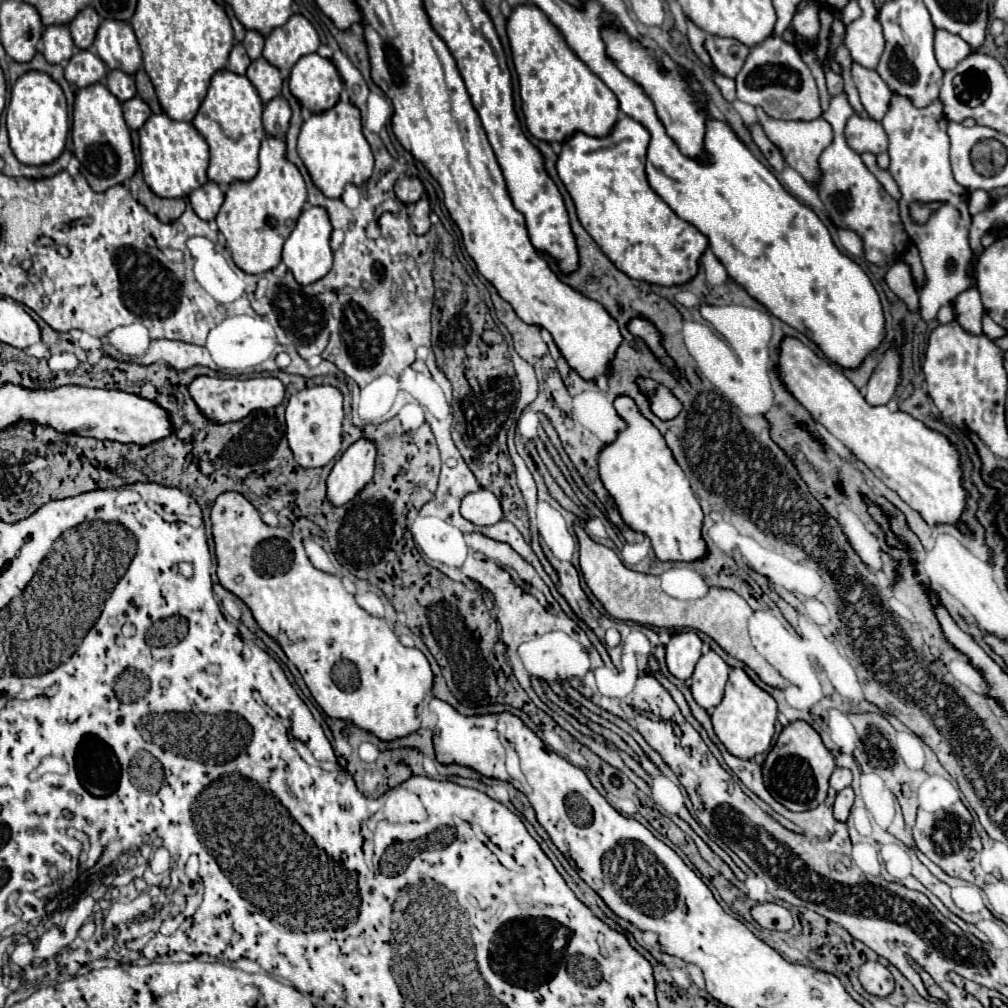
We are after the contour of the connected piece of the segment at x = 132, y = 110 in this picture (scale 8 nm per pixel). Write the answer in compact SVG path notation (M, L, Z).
M134 97L134 99L126 101L126 103L122 103L122 109L124 109L126 125L128 125L130 129L136 129L136 131L138 131L138 129L148 121L148 117L152 115L150 107L148 107L140 97Z

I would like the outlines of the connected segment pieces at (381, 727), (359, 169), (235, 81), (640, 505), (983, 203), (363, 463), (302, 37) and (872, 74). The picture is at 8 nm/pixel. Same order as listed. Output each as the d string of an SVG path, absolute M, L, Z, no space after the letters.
M222 493L214 507L212 507L212 535L214 535L214 545L216 545L216 559L218 559L218 581L224 589L228 589L230 593L234 593L240 601L244 601L258 627L268 633L280 647L282 651L286 653L286 657L296 665L296 669L302 673L302 679L304 683L308 685L312 697L318 701L318 705L324 709L324 713L332 719L344 719L344 721L352 721L356 727L364 729L364 731L370 731L374 733L380 741L394 741L398 737L406 737L414 731L420 729L420 713L422 713L422 701L426 697L426 693L430 691L430 681L432 681L432 669L430 669L430 663L428 659L424 657L424 653L420 649L408 649L404 647L398 637L394 635L392 627L384 621L384 619L376 619L372 615L368 615L364 609L358 607L356 599L352 593L348 593L342 585L342 579L336 577L336 575L330 575L330 573L324 573L324 571L318 571L314 569L314 565L310 563L310 559L306 557L304 553L304 547L302 547L302 541L294 539L290 531L286 531L284 527L270 527L266 523L262 523L258 511L240 495L240 493Z
M338 101L332 109L320 115L312 115L300 129L298 157L308 169L314 185L318 185L318 189L322 189L322 193L326 193L330 199L340 197L344 187L350 183L362 185L368 181L374 169L374 157L368 141L362 135L360 111L352 103Z
M218 71L210 81L208 95L192 125L210 147L208 179L212 183L228 189L228 185L236 181L250 181L258 173L258 151L266 131L262 127L262 101L246 77L230 71Z
M616 397L614 409L626 423L616 439L598 453L598 473L606 491L612 495L622 521L652 541L652 549L660 561L696 561L706 555L706 543L700 535L702 509L694 497L688 477L680 469L674 453L666 445L662 433L642 417L632 397Z
M972 191L970 193L970 213L972 215L986 209L990 203L992 203L992 199L990 199L990 195L986 191Z
M360 439L350 445L344 455L334 463L326 481L326 499L330 505L346 505L352 501L372 479L376 461L376 445Z
M292 15L286 25L274 29L266 37L264 59L276 69L292 69L292 65L320 47L320 37L308 19L302 15Z
M858 63L852 65L852 77L854 77L854 83L860 91L862 105L868 111L870 119L880 123L882 117L886 115L888 105L890 105L892 91L888 89L888 85L880 79L880 75L876 71L864 69Z

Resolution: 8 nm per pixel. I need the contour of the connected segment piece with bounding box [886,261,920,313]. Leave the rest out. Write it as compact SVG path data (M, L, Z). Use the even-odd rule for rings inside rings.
M898 261L898 263L894 263L890 267L890 271L886 273L886 283L906 303L906 307L912 313L920 311L918 291L914 287L914 281L912 281L912 275L910 275L910 267L904 261Z

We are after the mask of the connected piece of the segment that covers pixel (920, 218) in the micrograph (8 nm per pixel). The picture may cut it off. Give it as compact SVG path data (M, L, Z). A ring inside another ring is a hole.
M912 203L910 205L910 217L914 223L918 225L924 225L928 221L928 217L938 209L942 207L942 203Z

